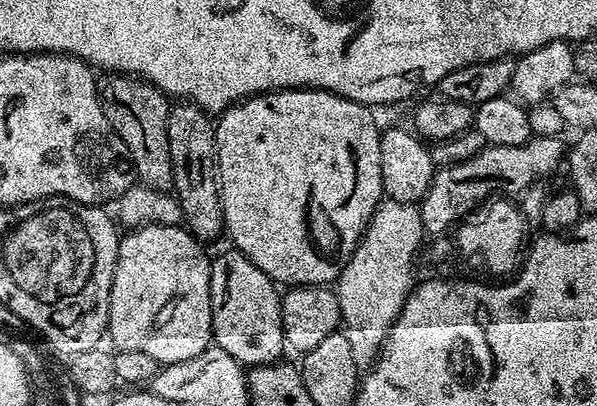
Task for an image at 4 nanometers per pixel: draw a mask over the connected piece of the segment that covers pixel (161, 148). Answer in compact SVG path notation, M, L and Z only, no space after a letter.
M113 74L100 85L99 95L107 122L123 138L123 146L129 151L136 179L160 192L169 192L173 186L171 150L167 142L167 126L171 111L170 97L160 92L154 84L135 76Z

